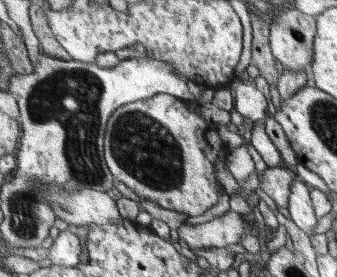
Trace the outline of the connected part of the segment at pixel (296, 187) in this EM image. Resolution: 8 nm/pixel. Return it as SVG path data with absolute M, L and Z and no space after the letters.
M296 176L293 181L291 202L288 207L295 225L303 230L308 236L316 235L319 215L317 214L315 203L311 198L312 187L304 183Z

